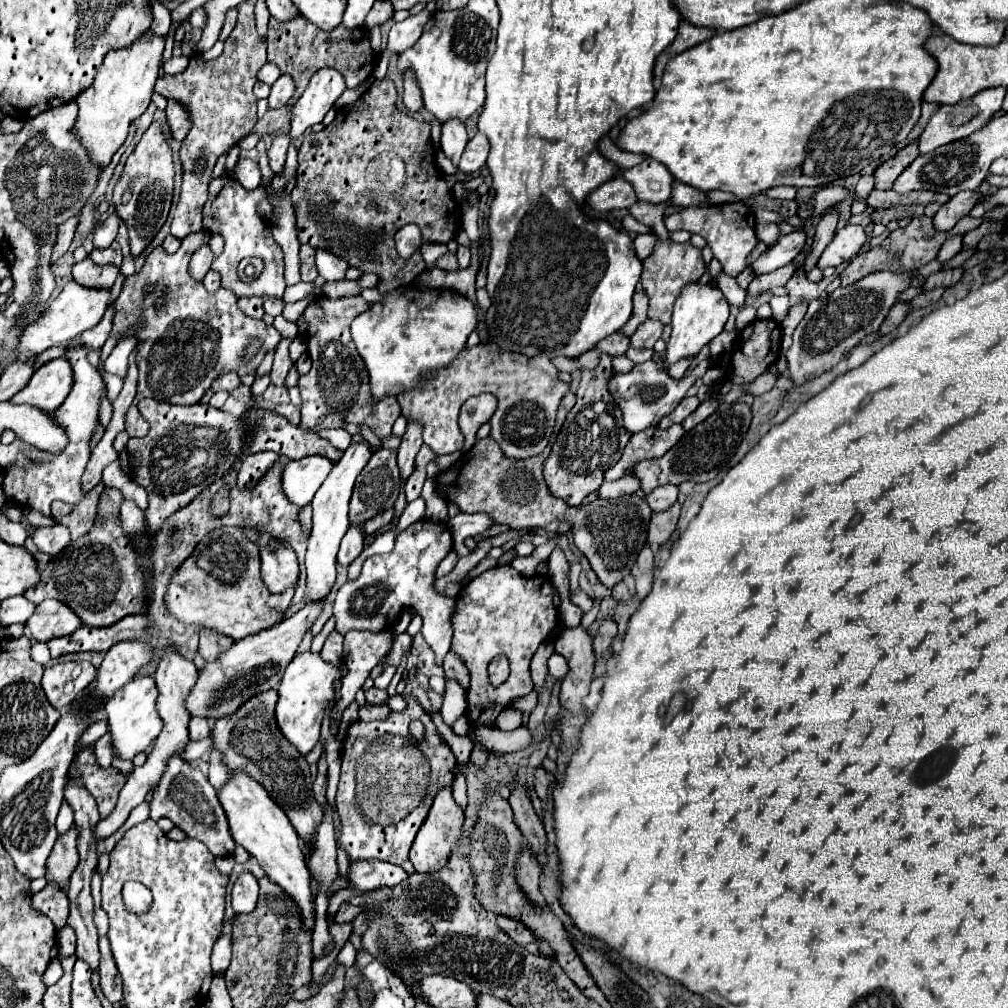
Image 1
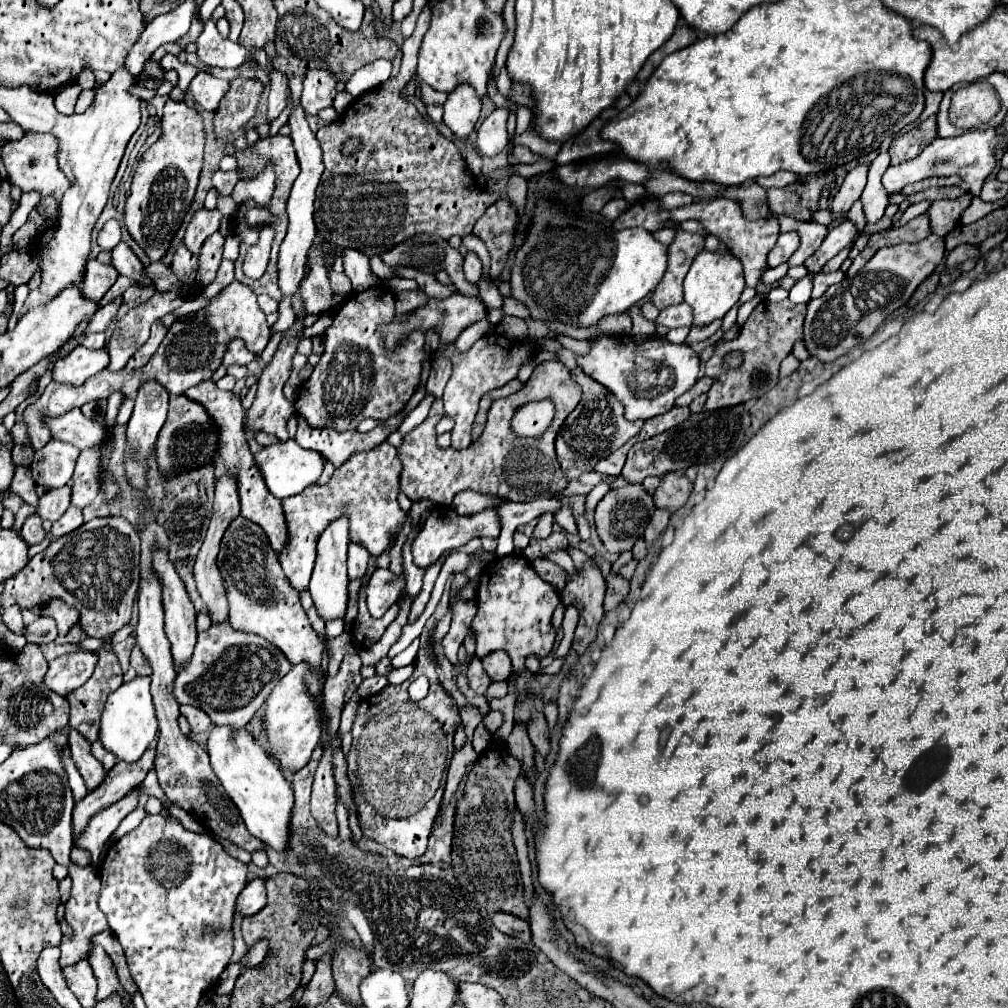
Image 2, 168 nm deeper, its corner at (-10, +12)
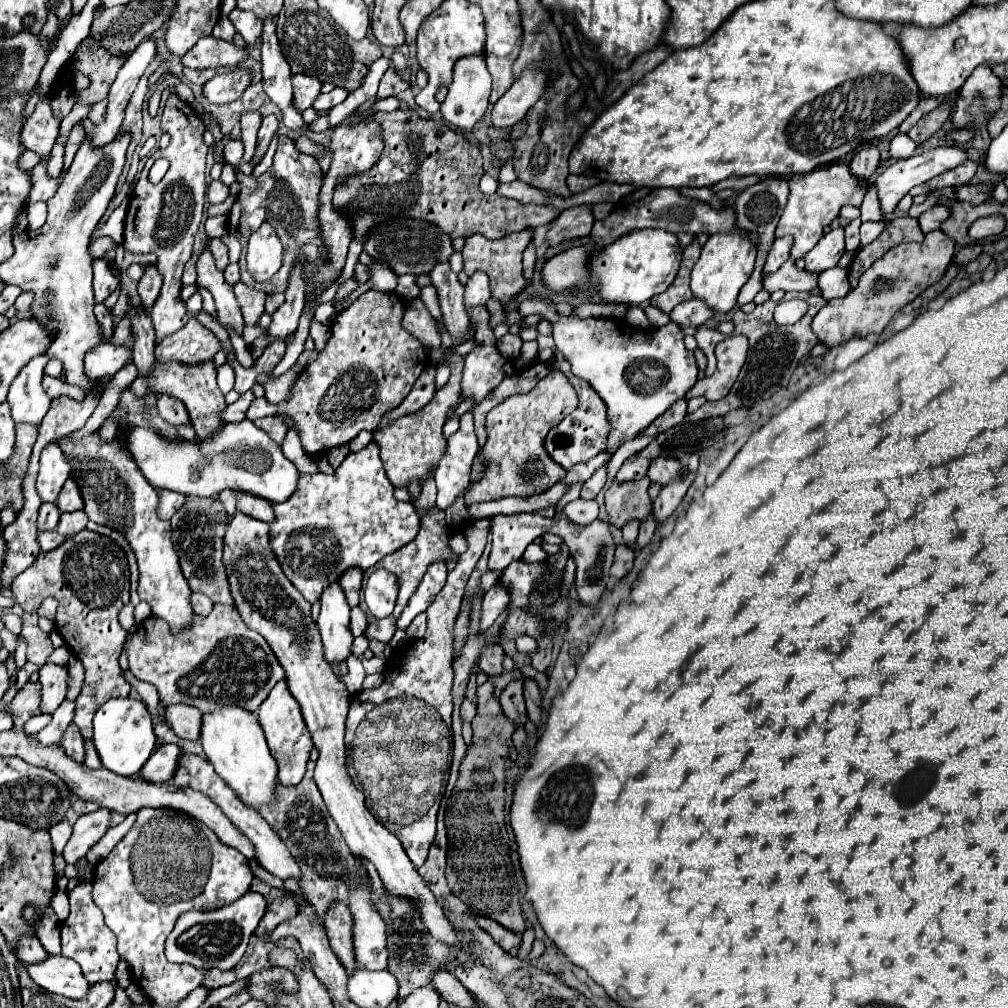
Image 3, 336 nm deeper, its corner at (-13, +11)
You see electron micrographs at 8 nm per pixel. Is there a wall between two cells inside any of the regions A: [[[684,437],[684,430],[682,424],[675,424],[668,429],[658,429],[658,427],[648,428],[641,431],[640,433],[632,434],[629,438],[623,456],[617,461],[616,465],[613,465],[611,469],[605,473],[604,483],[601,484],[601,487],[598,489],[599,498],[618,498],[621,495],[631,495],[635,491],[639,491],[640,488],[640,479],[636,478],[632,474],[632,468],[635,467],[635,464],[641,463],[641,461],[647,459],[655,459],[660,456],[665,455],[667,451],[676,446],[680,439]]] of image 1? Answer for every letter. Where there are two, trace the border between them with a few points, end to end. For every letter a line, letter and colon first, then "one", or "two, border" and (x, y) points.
A: two, border (631, 474), (621, 476), (612, 481), (604, 481)

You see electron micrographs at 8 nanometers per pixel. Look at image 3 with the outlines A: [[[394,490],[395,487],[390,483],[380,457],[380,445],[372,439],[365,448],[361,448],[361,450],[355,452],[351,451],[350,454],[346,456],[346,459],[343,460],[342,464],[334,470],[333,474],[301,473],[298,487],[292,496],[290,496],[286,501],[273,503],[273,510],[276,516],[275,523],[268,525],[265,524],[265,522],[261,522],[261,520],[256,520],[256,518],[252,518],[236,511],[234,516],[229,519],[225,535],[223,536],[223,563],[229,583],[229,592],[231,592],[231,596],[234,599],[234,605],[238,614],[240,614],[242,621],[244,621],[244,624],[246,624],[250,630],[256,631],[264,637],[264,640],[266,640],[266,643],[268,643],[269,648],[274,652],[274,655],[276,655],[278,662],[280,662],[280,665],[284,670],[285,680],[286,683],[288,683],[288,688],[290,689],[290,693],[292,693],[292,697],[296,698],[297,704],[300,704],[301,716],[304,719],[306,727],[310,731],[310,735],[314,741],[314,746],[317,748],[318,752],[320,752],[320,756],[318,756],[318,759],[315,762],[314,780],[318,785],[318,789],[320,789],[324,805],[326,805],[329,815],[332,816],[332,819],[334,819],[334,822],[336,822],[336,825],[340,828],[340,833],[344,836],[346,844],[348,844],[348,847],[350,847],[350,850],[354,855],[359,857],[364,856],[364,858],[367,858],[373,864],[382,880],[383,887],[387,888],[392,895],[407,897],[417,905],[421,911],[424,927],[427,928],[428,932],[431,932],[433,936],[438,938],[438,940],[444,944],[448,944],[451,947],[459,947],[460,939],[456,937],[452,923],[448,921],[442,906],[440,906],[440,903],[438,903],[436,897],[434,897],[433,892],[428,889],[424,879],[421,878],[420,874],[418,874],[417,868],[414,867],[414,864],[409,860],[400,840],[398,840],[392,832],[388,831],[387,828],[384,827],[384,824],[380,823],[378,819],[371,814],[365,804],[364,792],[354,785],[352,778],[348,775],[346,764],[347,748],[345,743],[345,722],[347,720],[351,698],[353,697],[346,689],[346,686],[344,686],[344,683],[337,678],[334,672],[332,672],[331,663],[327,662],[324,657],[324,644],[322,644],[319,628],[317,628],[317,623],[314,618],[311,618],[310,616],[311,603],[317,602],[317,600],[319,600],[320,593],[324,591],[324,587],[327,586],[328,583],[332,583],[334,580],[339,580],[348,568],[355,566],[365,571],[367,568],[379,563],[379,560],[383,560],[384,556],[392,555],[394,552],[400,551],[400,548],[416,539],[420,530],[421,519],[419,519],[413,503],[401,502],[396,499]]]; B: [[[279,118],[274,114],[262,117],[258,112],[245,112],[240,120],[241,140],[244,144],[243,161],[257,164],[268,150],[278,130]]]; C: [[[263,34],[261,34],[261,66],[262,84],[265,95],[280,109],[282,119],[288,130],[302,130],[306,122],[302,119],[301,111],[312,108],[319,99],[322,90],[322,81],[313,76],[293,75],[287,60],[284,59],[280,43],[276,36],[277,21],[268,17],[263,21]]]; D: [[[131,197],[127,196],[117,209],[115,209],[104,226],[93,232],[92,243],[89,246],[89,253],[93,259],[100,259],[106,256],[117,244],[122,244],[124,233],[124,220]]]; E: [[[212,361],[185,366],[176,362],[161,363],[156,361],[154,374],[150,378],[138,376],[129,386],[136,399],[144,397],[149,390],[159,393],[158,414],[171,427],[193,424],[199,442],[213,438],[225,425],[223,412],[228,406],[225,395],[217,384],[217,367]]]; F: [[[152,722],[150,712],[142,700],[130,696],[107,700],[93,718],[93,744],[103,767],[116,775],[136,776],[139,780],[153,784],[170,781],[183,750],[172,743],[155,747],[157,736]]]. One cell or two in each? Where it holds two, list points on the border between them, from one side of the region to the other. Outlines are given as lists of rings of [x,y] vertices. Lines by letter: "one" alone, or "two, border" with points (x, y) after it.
A: two, border (270, 525), (268, 530), (269, 545), (283, 574), (310, 603)
B: two, border (263, 117), (256, 135), (256, 145), (252, 161)
C: two, border (293, 75), (291, 77), (293, 87), (292, 99), (294, 104), (301, 110)
D: two, border (93, 239), (100, 235), (108, 235), (116, 245)
E: two, border (159, 394), (165, 393), (179, 399), (184, 404), (191, 423)
F: two, border (155, 747), (145, 762), (136, 776)

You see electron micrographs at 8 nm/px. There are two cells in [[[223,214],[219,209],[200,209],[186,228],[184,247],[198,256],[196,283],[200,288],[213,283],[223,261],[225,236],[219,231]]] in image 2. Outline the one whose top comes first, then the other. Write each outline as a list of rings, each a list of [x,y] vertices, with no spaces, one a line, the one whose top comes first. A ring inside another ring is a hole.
[[[200,209],[186,228],[184,247],[192,255],[200,255],[203,242],[220,229],[223,214],[219,209]]]
[[[218,230],[203,242],[200,255],[198,255],[198,273],[196,283],[200,288],[213,283],[217,271],[223,261],[223,243],[225,236]]]

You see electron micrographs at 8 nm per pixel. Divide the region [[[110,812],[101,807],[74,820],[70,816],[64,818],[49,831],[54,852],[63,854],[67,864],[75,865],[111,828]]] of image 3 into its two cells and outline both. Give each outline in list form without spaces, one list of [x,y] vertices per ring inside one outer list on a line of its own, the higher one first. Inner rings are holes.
[[[99,808],[89,814],[74,818],[73,832],[63,850],[63,858],[67,864],[75,865],[86,857],[88,850],[97,844],[110,827],[110,810]]]
[[[67,816],[67,818],[64,818],[63,822],[55,825],[55,827],[49,831],[53,850],[56,852],[56,854],[63,854],[66,843],[68,843],[70,835],[72,835],[73,832],[72,822],[72,818]]]

